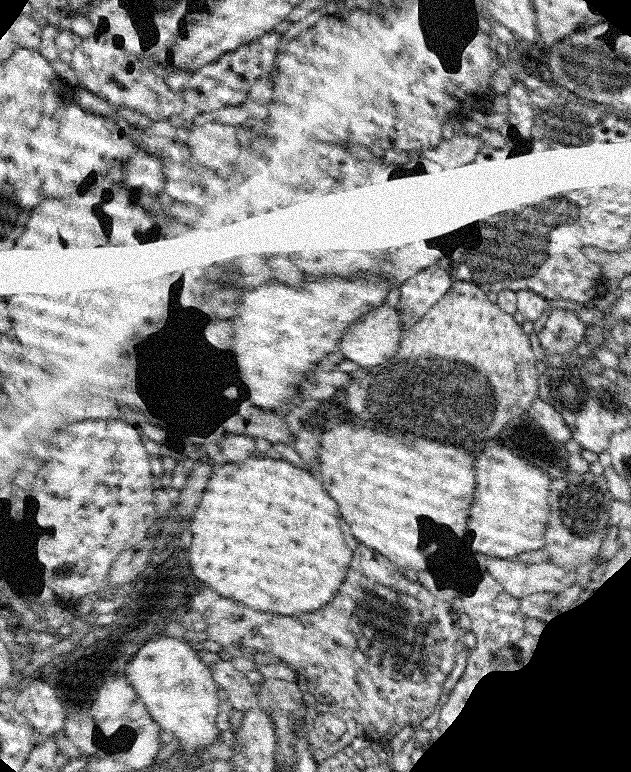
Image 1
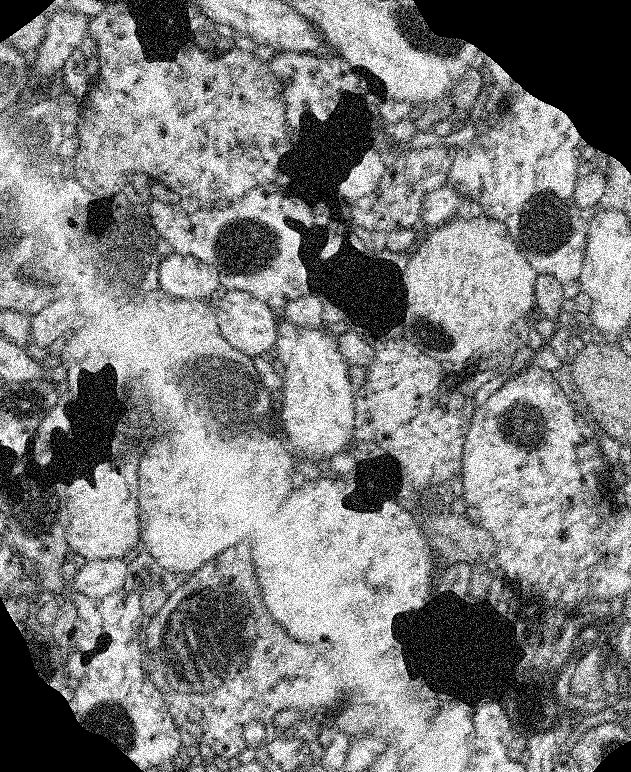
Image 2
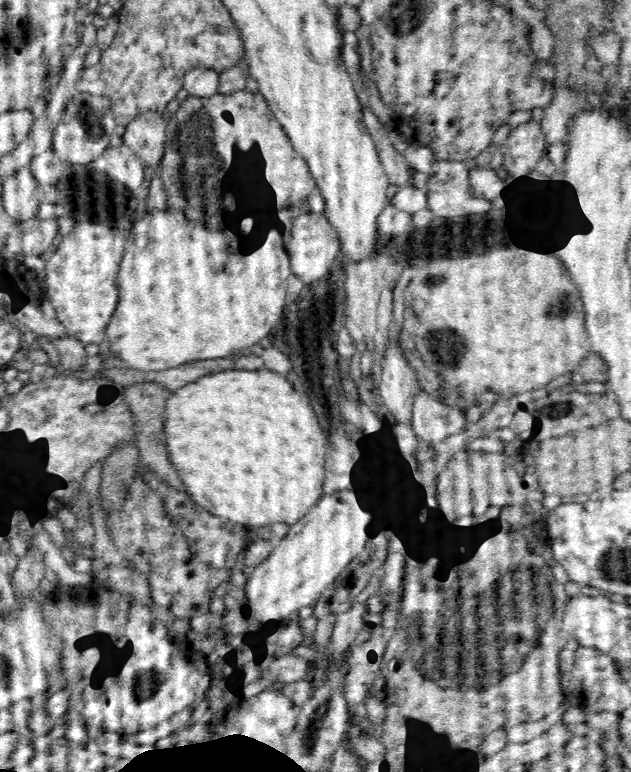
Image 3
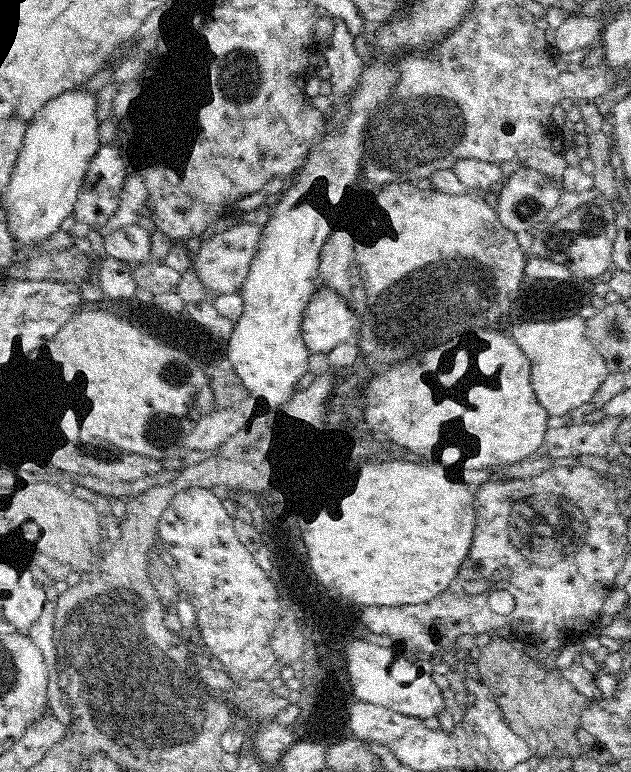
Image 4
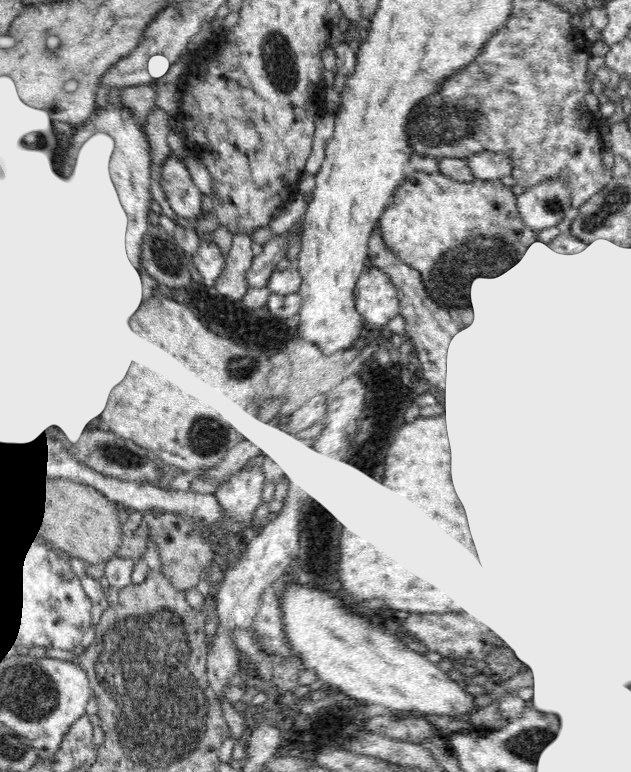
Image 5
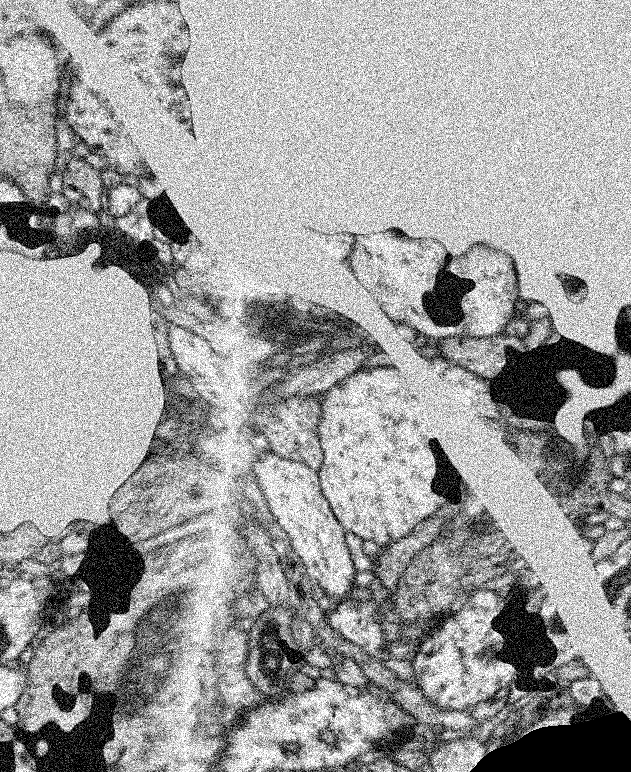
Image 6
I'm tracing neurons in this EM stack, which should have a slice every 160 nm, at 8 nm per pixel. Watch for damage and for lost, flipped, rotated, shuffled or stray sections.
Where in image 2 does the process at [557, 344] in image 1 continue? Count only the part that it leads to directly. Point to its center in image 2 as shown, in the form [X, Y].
[17, 327]

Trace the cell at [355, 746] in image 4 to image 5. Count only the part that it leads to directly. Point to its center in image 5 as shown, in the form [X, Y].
[344, 763]

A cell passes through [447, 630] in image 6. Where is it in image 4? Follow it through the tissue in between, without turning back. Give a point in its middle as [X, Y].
[486, 742]

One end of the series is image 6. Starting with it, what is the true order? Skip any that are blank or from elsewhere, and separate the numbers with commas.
6, 3, 5, 4, 1, 2

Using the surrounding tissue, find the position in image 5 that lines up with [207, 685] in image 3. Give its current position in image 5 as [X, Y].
[455, 746]

